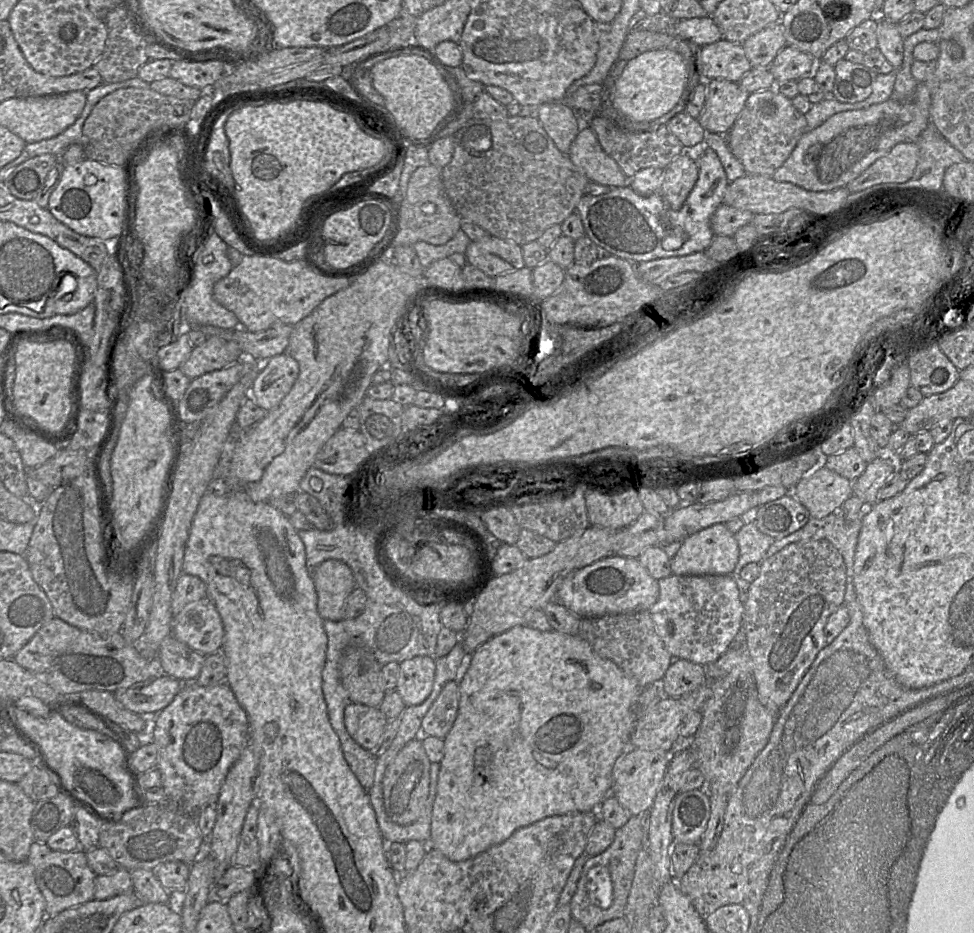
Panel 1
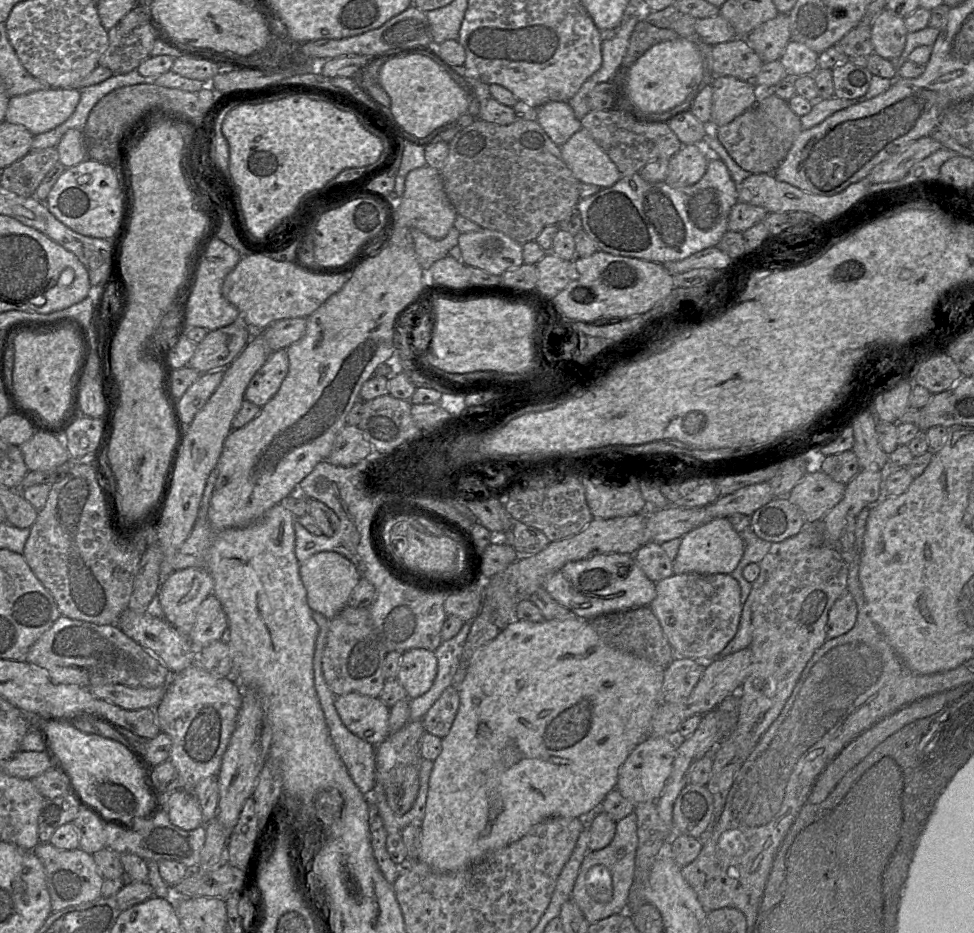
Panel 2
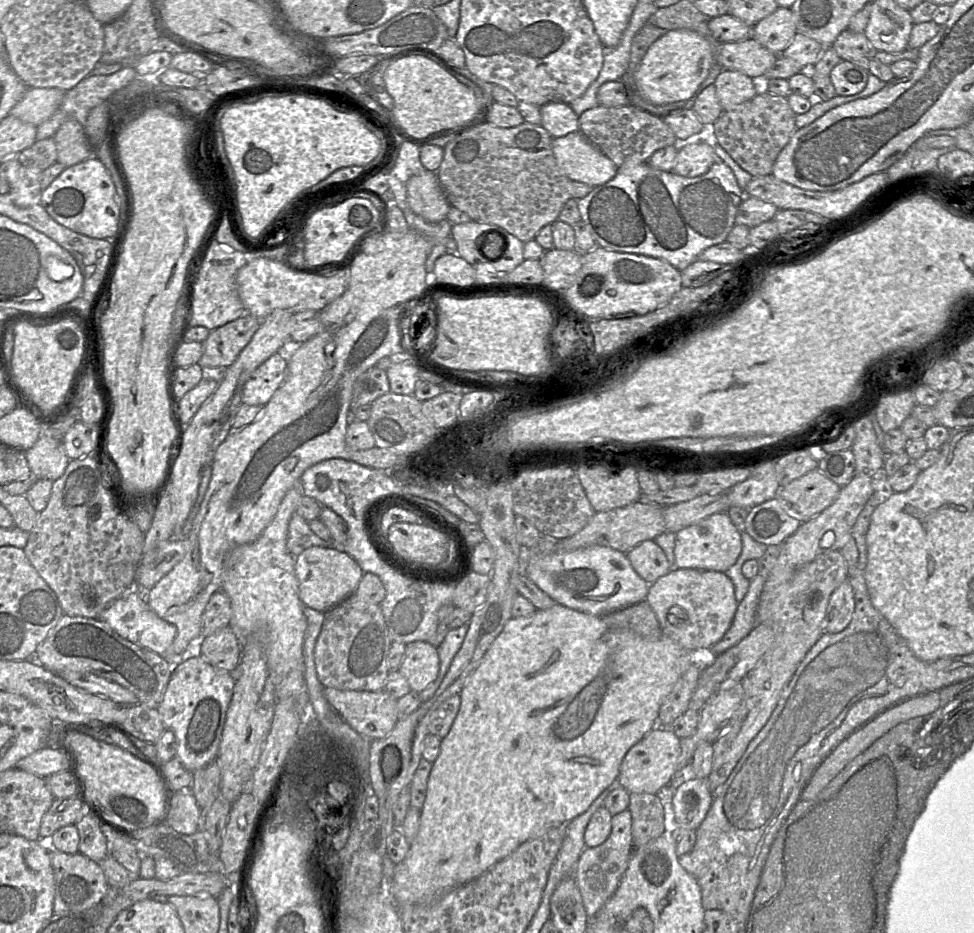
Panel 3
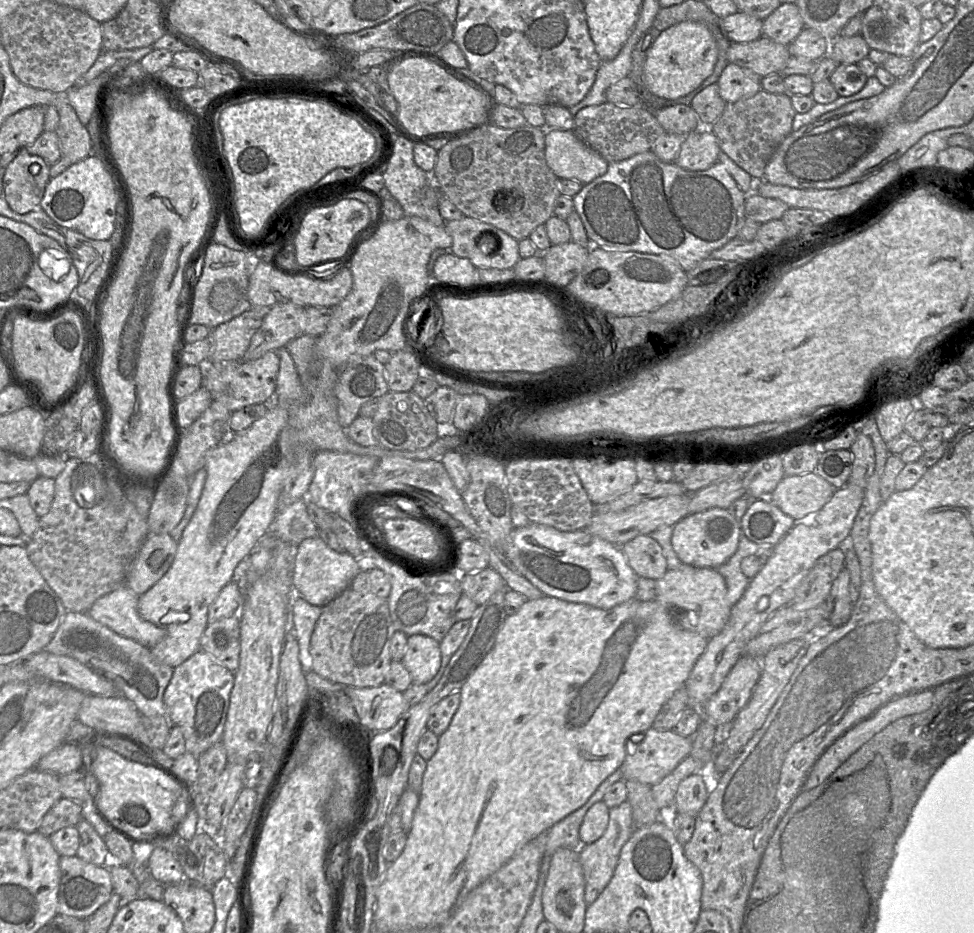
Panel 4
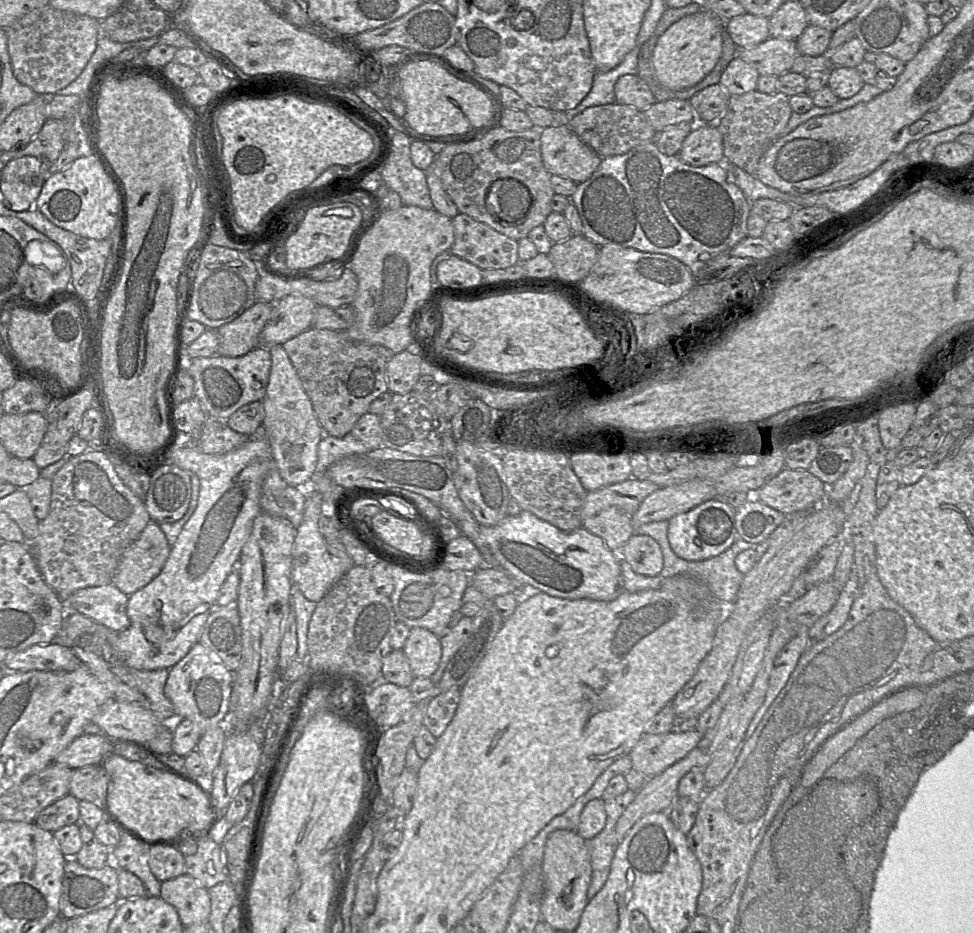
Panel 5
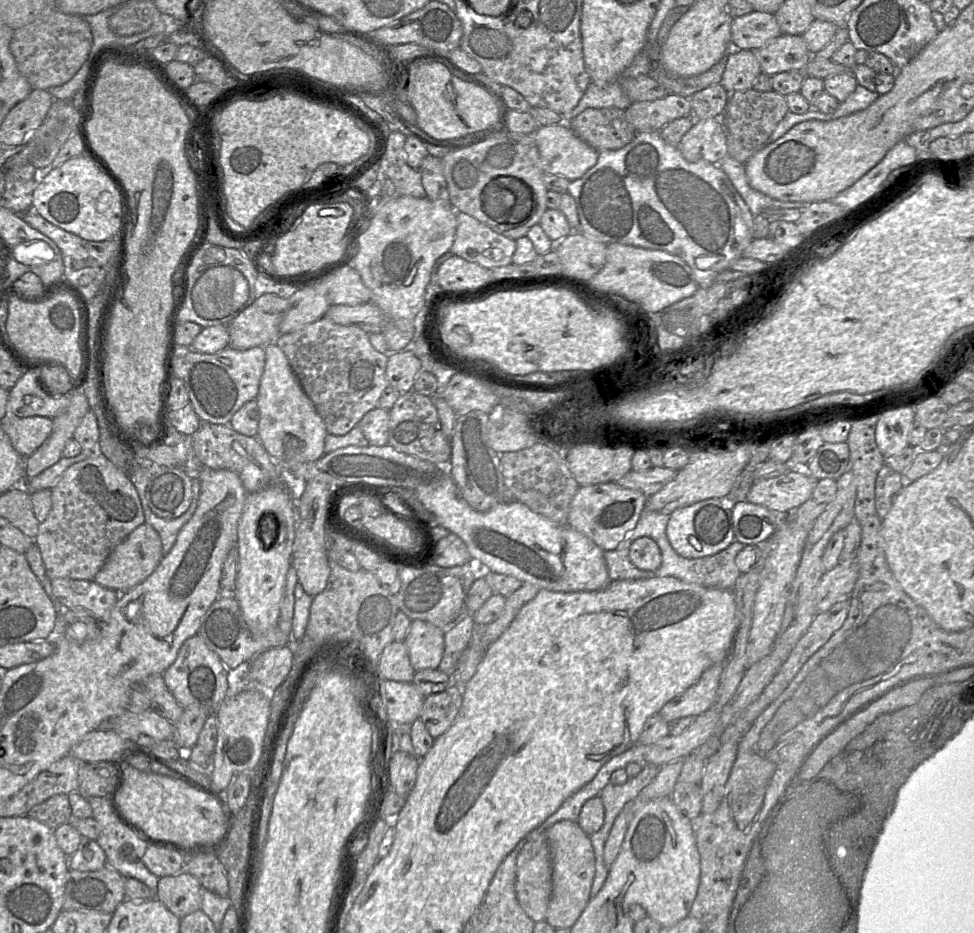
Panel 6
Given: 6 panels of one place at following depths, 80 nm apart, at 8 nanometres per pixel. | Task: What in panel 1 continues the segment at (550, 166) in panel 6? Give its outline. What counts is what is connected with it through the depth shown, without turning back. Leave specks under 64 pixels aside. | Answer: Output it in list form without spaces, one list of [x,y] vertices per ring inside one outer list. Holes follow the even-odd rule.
[[[583,128],[573,141],[568,157],[590,182],[611,188],[629,186],[629,180],[618,164],[605,153],[594,131]]]

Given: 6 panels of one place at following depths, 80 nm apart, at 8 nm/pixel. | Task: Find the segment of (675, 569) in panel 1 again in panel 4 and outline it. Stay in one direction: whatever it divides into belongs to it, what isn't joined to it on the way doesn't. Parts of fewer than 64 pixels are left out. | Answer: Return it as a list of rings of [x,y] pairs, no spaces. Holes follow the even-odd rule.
[[[710,508],[690,514],[673,526],[672,547],[683,564],[716,569],[737,550],[741,536],[740,521],[724,508]]]

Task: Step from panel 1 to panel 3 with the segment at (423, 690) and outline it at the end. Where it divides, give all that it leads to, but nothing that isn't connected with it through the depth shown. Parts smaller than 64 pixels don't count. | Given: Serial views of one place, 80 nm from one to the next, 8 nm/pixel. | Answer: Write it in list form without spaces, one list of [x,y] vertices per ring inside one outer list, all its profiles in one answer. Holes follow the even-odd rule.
[[[413,641],[405,645],[398,670],[407,680],[411,691],[420,693],[436,679],[439,666],[437,647],[425,641]]]

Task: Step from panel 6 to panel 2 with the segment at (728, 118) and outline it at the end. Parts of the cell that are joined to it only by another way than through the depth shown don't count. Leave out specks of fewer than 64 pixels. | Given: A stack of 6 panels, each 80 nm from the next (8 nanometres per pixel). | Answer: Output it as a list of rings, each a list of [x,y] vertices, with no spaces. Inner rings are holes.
[[[760,91],[752,108],[717,128],[717,138],[742,169],[751,174],[773,173],[801,131],[800,117],[791,110],[787,101],[770,91]]]

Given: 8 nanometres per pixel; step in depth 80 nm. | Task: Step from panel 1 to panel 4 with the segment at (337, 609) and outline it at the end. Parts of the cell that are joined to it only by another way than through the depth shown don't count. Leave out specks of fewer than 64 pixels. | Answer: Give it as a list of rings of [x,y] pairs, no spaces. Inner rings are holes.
[[[319,536],[306,538],[294,548],[294,593],[312,605],[324,607],[349,586],[360,570],[357,560],[347,552],[332,550]]]

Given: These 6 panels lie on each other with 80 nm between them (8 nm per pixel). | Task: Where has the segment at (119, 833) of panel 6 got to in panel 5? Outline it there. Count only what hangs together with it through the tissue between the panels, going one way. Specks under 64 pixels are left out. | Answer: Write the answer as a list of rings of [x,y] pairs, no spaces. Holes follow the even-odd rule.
[[[120,833],[118,845],[110,850],[111,862],[118,869],[124,869],[137,876],[146,888],[147,895],[160,897],[161,882],[148,866],[148,849],[129,834]]]

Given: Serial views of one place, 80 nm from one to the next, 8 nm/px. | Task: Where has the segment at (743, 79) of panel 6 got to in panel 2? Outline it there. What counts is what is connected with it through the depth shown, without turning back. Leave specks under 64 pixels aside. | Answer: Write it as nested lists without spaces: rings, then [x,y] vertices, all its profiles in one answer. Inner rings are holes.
[[[722,76],[712,81],[711,120],[717,128],[732,122],[752,108],[760,91],[751,81],[741,81],[732,76]]]

